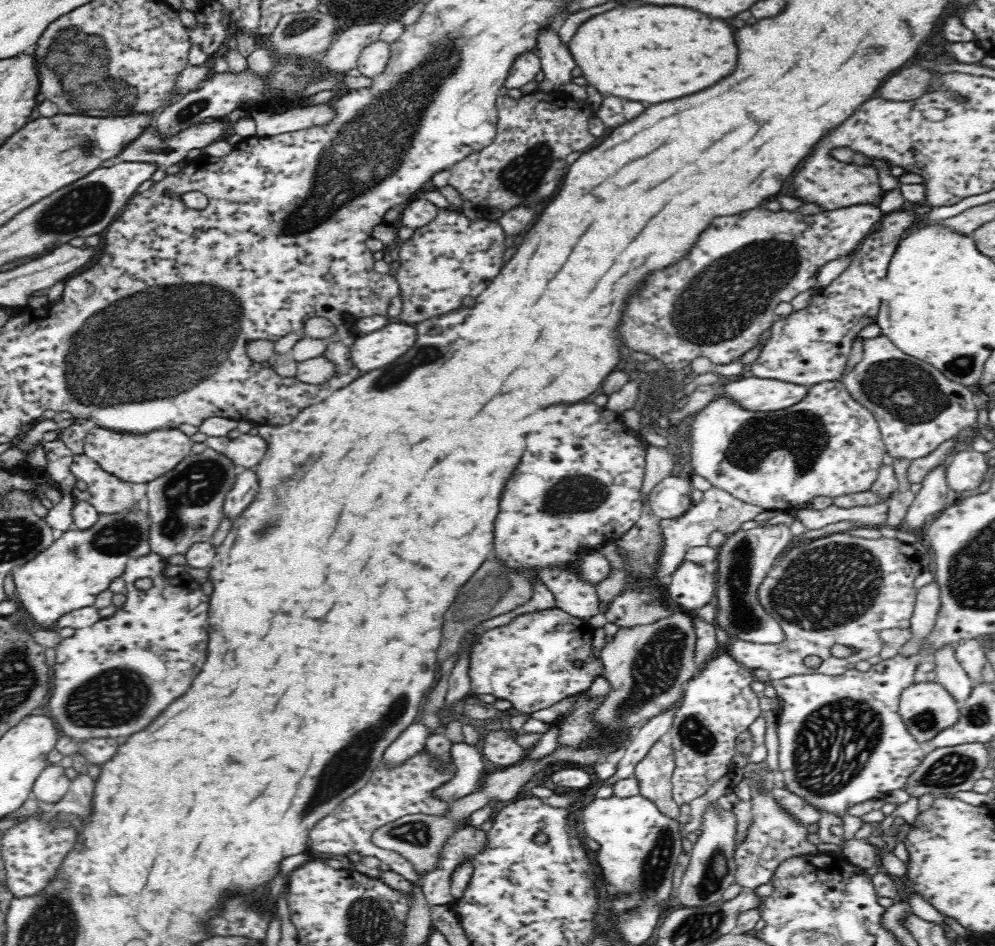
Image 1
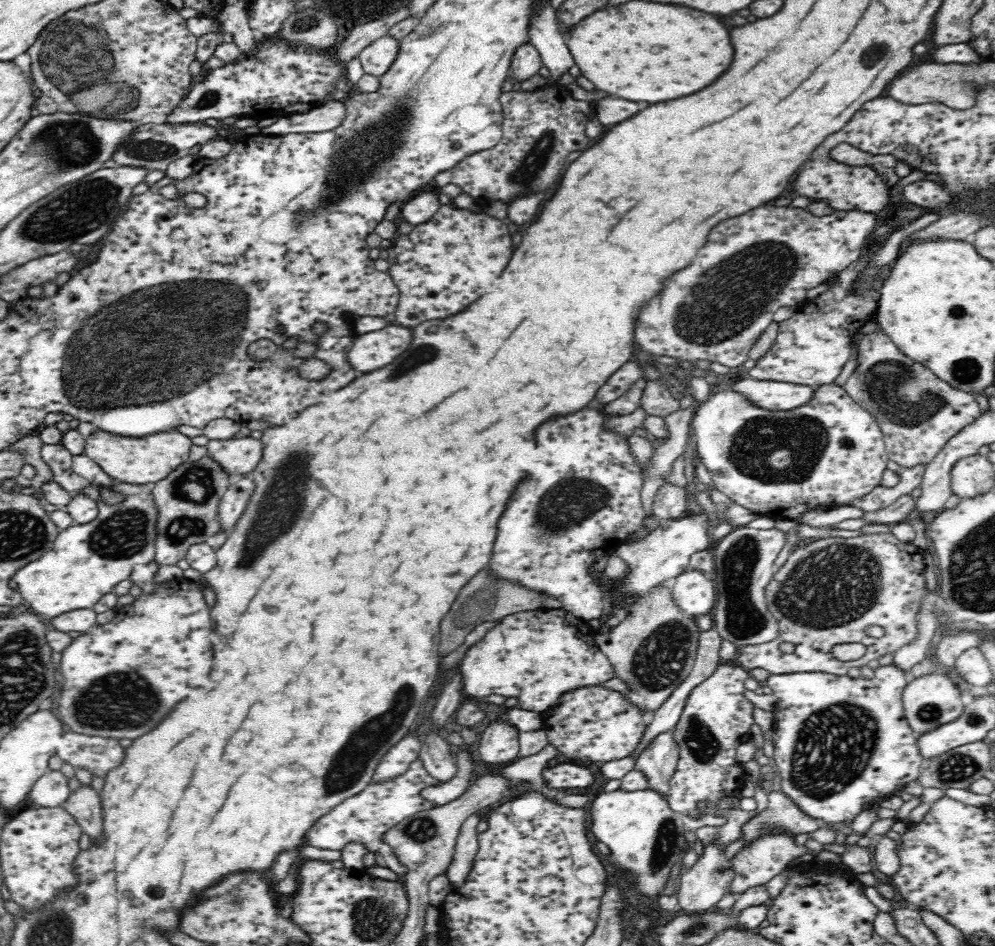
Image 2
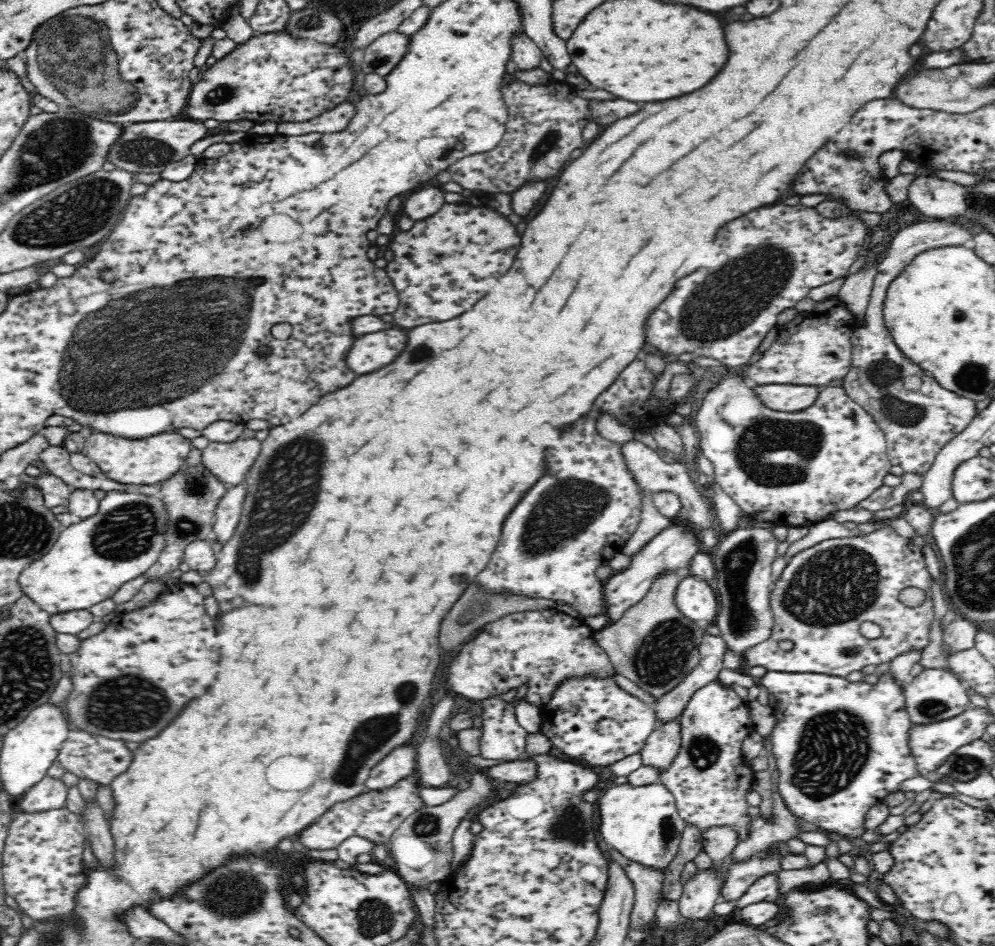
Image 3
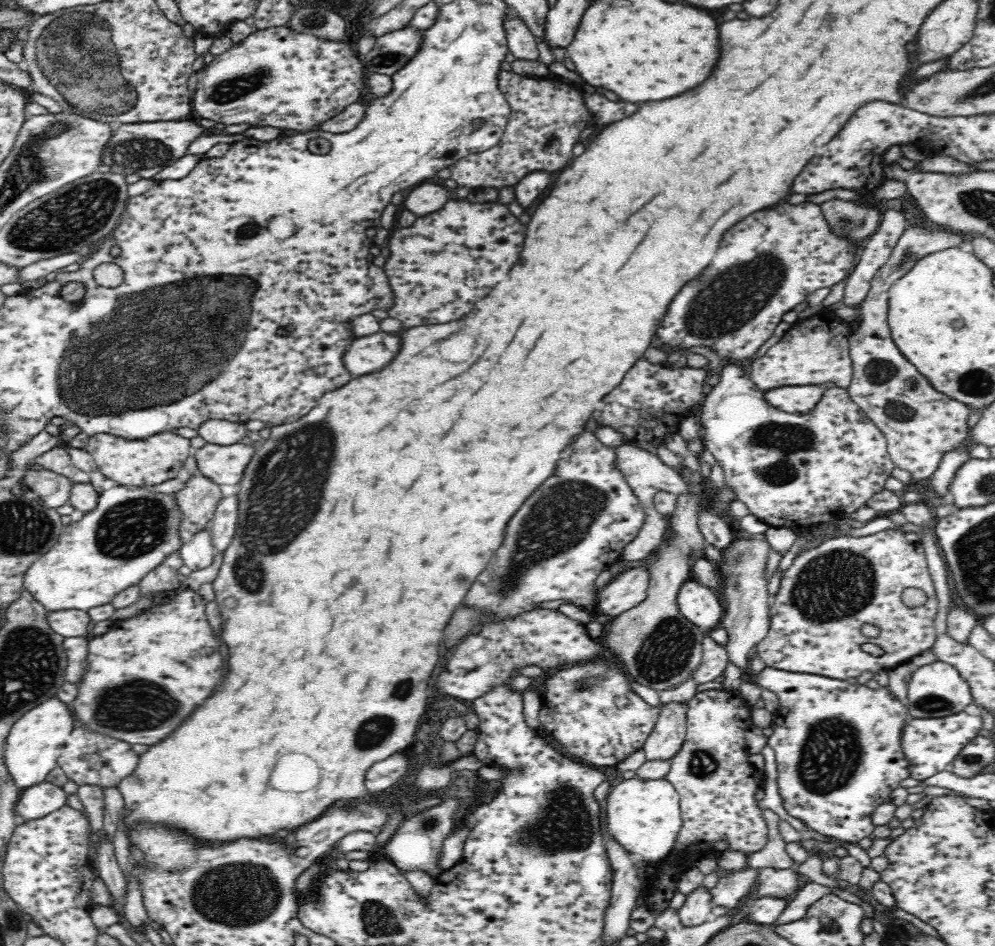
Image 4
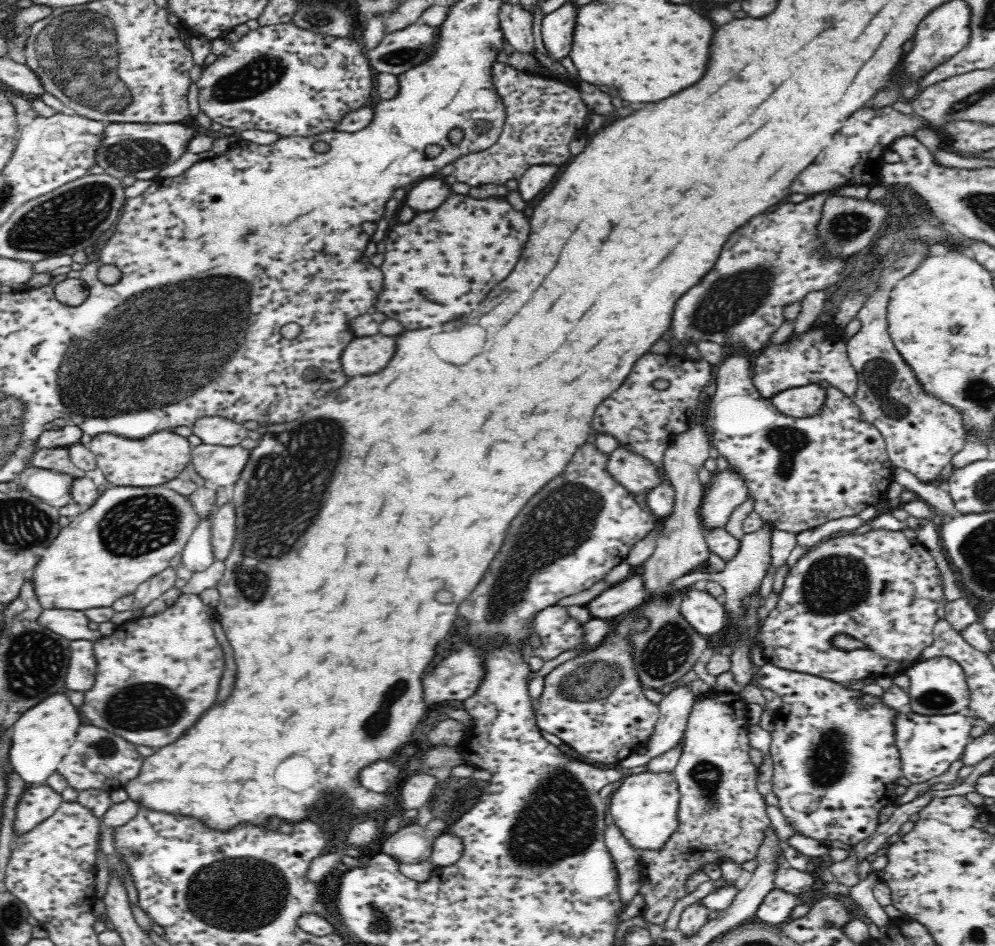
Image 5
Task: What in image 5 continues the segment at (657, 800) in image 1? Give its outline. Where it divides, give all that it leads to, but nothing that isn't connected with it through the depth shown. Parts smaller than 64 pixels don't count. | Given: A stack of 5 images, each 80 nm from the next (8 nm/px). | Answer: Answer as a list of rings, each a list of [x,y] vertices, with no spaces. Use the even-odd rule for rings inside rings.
[[[682,685],[677,688],[669,688],[658,704],[661,715],[655,724],[652,736],[649,737],[648,752],[645,755],[632,753],[619,761],[620,764],[624,768],[632,769],[675,748],[678,742],[684,738],[692,707],[698,698],[691,686]]]

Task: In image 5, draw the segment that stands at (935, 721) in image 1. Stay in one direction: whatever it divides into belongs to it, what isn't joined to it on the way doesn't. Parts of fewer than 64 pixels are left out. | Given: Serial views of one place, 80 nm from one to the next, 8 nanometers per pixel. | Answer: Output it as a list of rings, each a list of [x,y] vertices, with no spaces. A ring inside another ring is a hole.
[[[946,656],[920,661],[910,667],[906,675],[910,677],[909,704],[911,711],[916,714],[926,716],[956,714],[968,705],[970,696],[964,669],[960,667],[960,663]]]

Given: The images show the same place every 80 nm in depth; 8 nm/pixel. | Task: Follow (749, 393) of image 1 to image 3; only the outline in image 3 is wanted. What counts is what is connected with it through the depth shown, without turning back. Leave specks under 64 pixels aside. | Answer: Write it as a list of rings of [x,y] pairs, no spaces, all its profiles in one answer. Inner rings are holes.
[[[767,384],[753,389],[764,407],[781,412],[802,412],[810,408],[820,394],[819,387],[810,385]]]

